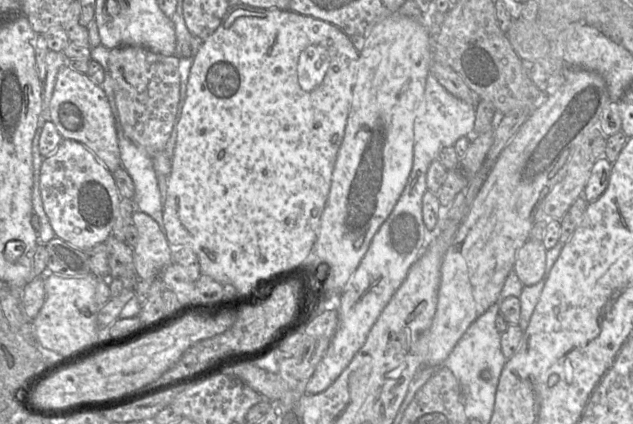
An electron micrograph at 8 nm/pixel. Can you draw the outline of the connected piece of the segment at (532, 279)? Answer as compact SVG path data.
M526 241L518 250L513 270L524 287L538 283L545 273L546 253L542 241Z

